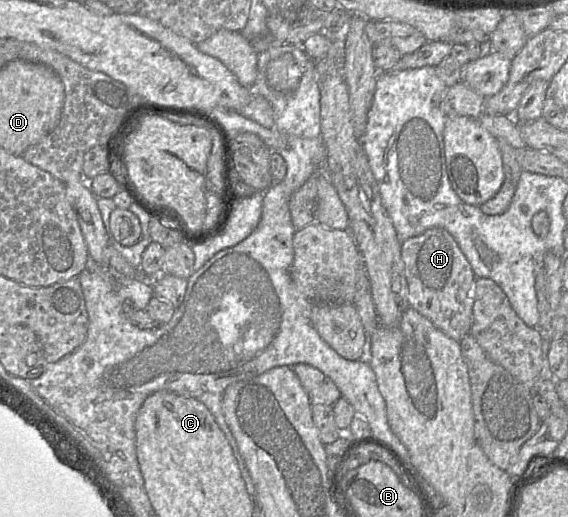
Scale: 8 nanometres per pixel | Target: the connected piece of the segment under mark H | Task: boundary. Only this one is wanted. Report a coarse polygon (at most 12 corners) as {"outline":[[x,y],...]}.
{"outline":[[442,227],[401,243],[409,306],[457,342],[476,277]]}

